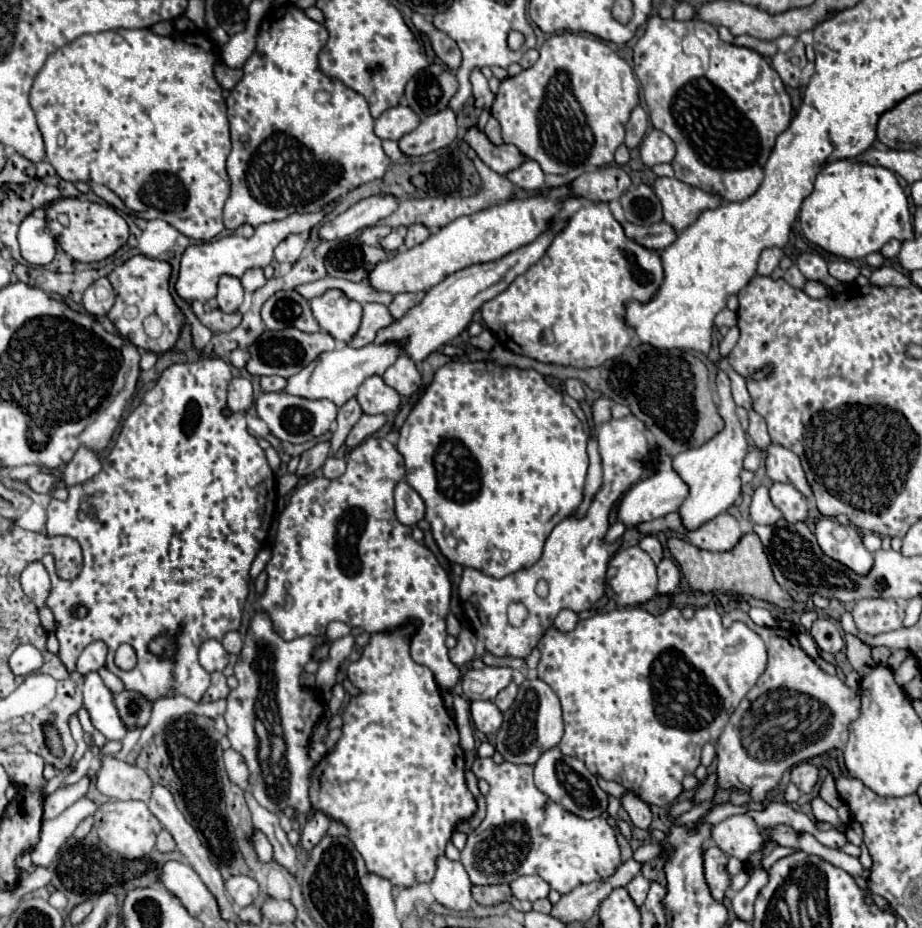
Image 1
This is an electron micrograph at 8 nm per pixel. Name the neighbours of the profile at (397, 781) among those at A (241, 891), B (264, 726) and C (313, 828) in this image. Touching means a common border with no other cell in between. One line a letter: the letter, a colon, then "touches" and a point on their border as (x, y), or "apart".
A: apart
B: touches (308, 789)
C: touches (319, 812)

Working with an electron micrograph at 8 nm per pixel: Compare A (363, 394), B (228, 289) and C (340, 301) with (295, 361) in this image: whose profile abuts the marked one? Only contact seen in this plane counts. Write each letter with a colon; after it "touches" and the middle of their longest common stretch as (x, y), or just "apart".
A: apart
B: apart
C: touches (330, 335)

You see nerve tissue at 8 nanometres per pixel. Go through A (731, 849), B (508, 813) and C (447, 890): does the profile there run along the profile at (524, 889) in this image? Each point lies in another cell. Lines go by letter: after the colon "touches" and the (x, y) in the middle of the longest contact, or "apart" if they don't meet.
A: apart
B: touches (534, 874)
C: apart

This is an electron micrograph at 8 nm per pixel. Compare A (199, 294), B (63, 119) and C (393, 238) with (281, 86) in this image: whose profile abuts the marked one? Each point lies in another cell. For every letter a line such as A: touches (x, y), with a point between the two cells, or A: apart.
A: touches (296, 212)
B: touches (225, 163)
C: apart

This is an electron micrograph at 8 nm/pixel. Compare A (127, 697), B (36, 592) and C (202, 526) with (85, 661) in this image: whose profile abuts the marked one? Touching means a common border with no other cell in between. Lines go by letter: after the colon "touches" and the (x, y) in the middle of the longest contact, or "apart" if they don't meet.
A: apart
B: apart
C: touches (89, 644)

